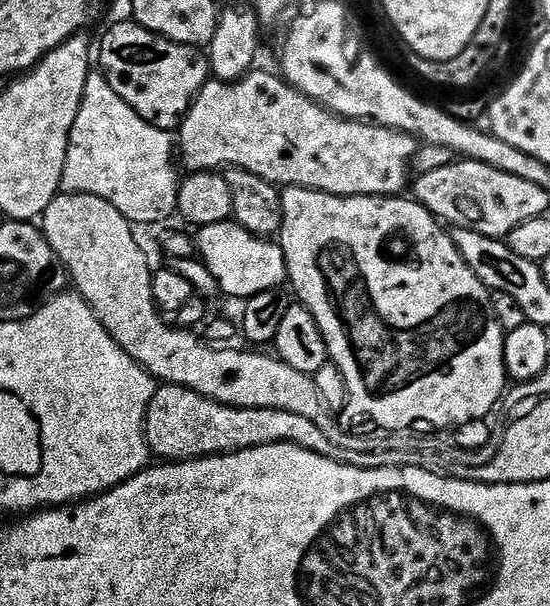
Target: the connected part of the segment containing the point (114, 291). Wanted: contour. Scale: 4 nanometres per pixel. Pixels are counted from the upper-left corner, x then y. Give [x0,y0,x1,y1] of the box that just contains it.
[39,192,358,449]

